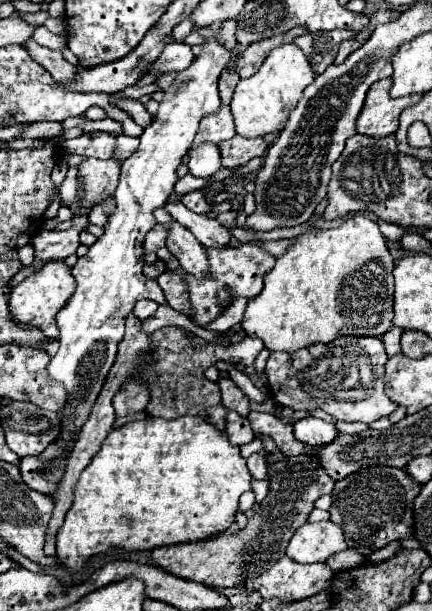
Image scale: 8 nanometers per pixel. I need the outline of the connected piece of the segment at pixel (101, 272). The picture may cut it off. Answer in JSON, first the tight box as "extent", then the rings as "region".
{"extent":[20,37,230,495],"region":[[[216,37],[204,39],[200,45],[200,55],[196,55],[192,65],[178,73],[172,85],[164,91],[158,113],[144,129],[138,149],[122,163],[120,183],[114,191],[116,207],[108,217],[104,235],[72,267],[76,291],[56,315],[60,329],[60,349],[48,363],[48,377],[62,383],[68,393],[66,403],[60,409],[60,435],[40,455],[28,455],[20,459],[22,481],[42,495],[54,495],[58,491],[58,483],[66,473],[66,463],[72,455],[74,443],[82,431],[82,425],[88,421],[92,405],[96,403],[106,375],[114,363],[118,341],[124,337],[126,315],[134,309],[138,299],[167,303],[157,280],[147,279],[142,273],[142,237],[156,225],[152,211],[164,207],[166,197],[174,191],[174,183],[178,179],[176,167],[188,153],[198,133],[200,119],[206,113],[214,113],[214,109],[220,105],[218,77],[228,65],[230,53]]]}

